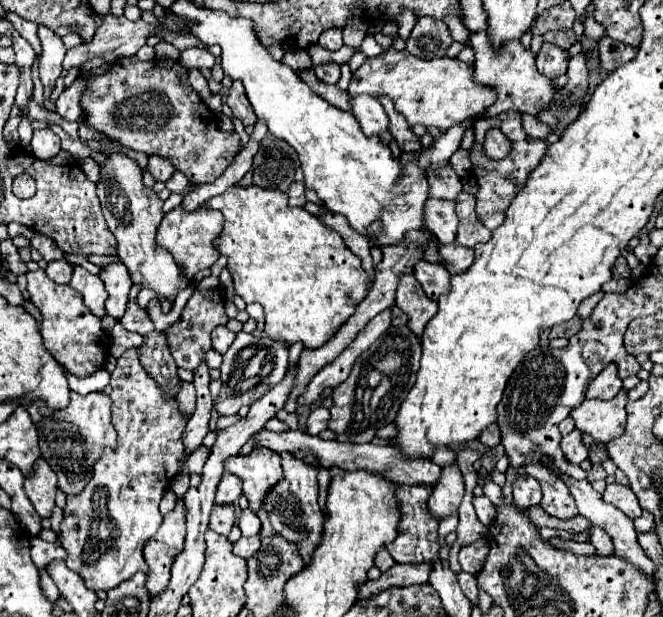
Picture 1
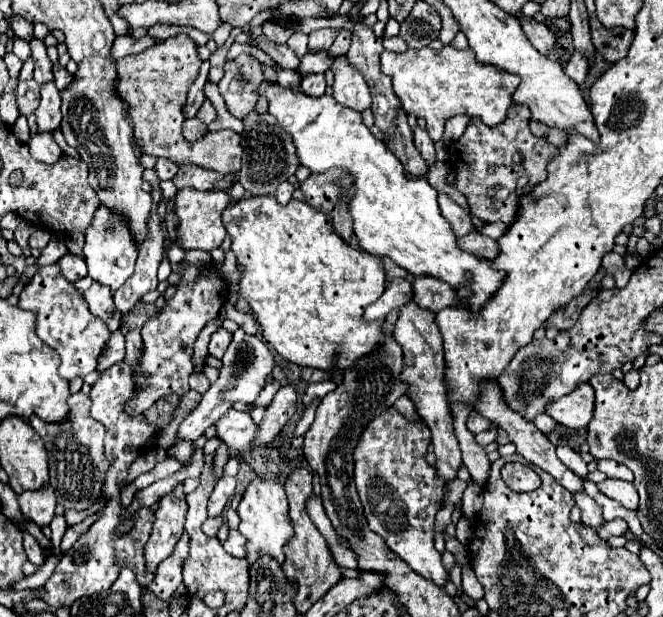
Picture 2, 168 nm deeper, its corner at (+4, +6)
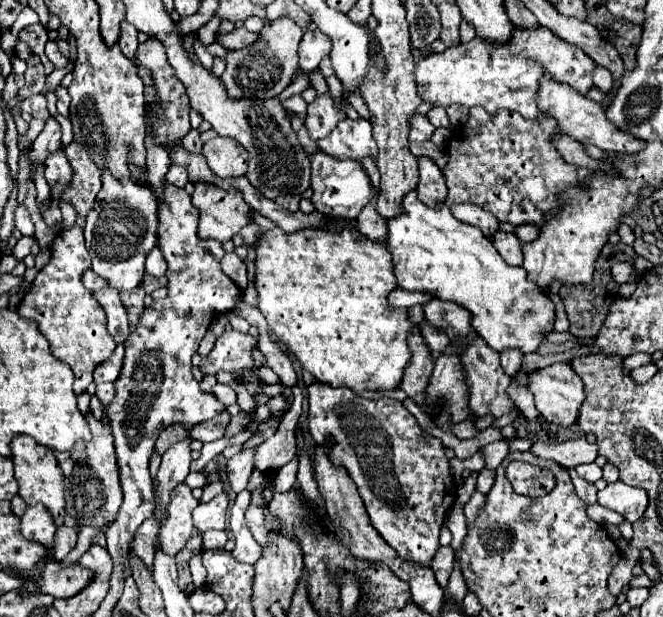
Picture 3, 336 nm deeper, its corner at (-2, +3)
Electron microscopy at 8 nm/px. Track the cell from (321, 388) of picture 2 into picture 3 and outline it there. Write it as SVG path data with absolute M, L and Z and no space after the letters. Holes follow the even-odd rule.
M311 383L309 387L309 431L317 445L325 447L327 457L335 467L343 467L357 485L357 491L365 503L369 523L377 533L395 549L403 559L415 559L415 563L431 563L439 549L439 529L443 527L447 509L455 503L457 487L449 471L449 459L441 441L425 433L415 417L397 399L365 399L351 389L335 389L325 383Z

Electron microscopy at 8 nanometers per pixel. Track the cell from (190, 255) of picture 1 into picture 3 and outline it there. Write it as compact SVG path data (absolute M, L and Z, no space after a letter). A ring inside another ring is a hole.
M197 181L193 203L199 209L199 237L229 241L251 223L251 207L243 201L241 191L221 189L215 183Z

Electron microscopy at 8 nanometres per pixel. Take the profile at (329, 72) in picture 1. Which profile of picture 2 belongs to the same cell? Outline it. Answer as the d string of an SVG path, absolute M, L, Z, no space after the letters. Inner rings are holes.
M307 74L301 80L301 90L309 92L309 96L325 94L325 74Z

